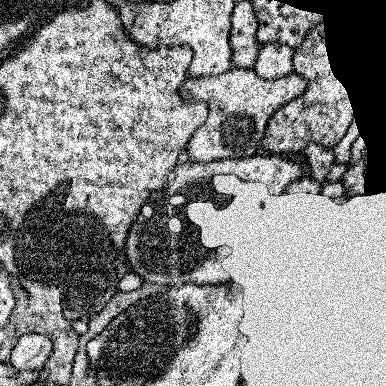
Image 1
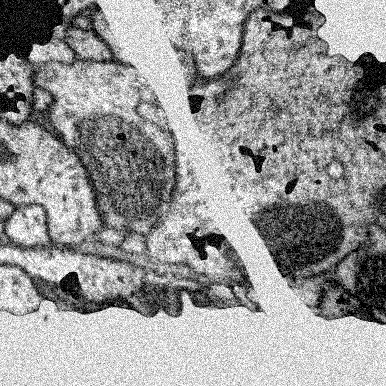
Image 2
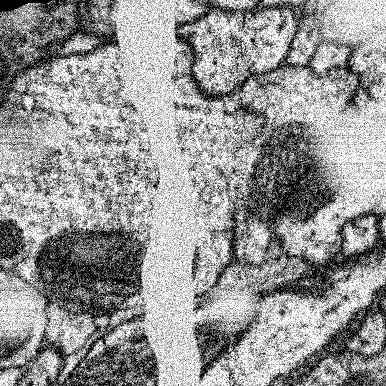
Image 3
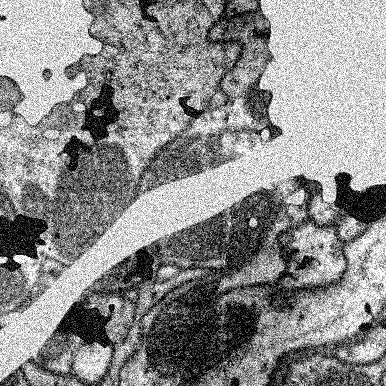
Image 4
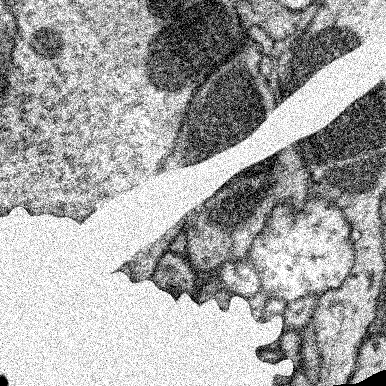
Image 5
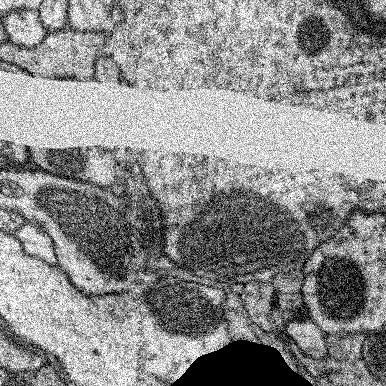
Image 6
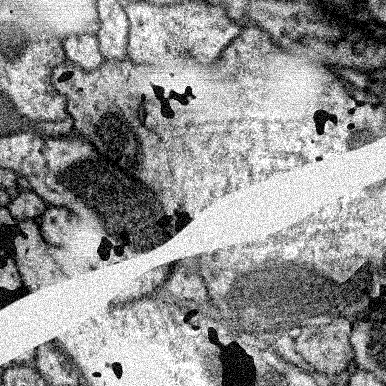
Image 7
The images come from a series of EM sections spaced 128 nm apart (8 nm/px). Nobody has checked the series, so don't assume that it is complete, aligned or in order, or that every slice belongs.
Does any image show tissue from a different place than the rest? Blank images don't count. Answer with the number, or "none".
none

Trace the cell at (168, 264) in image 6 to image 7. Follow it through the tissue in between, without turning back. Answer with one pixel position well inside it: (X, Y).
(185, 284)

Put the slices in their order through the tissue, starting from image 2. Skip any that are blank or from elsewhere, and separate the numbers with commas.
2, 3, 7, 6, 1, 4, 5

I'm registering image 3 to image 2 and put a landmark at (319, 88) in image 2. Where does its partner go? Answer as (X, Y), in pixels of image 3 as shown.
(67, 132)

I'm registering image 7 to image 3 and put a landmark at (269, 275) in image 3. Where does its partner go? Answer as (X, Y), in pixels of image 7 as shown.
(153, 312)

